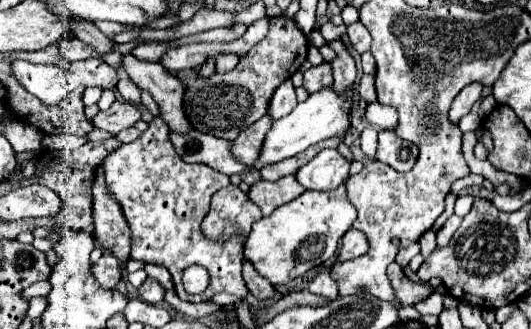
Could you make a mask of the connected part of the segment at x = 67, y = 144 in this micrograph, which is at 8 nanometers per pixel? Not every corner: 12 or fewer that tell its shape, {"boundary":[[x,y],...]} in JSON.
{"boundary":[[46,135],[48,149],[78,149],[86,137]]}

